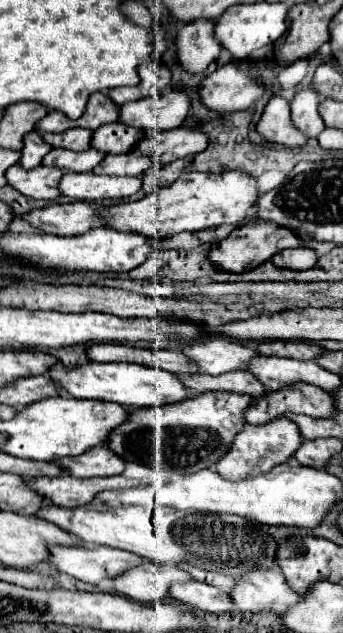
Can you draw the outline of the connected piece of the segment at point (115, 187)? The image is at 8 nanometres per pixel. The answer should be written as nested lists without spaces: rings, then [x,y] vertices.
[[[65,172],[59,180],[61,196],[81,202],[95,200],[121,200],[141,190],[141,180],[131,176],[99,176],[93,172]]]

